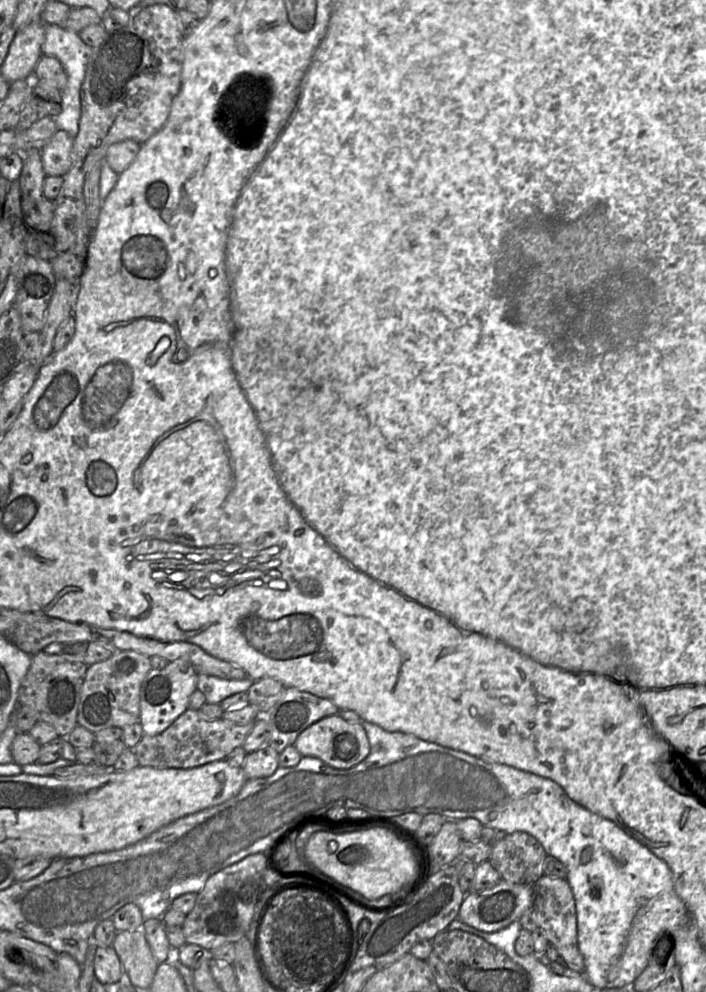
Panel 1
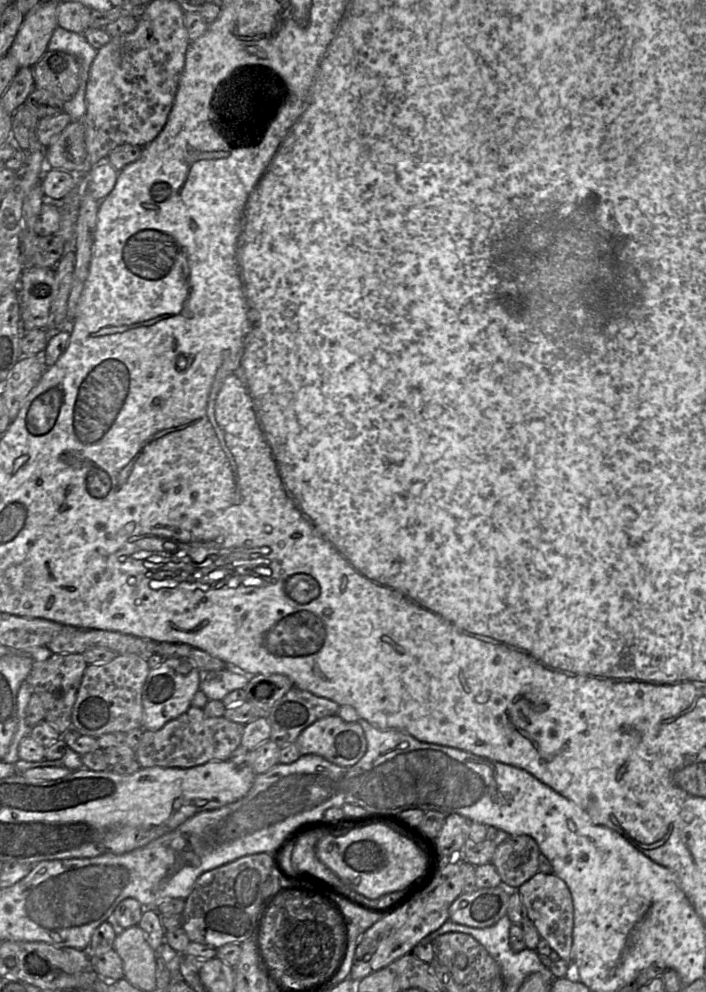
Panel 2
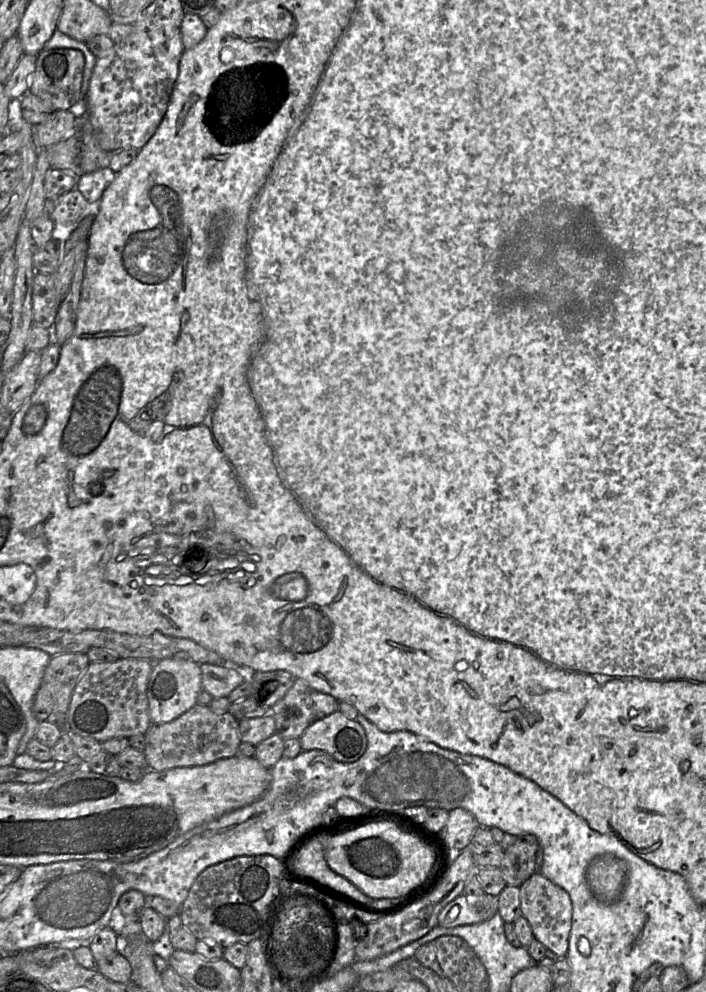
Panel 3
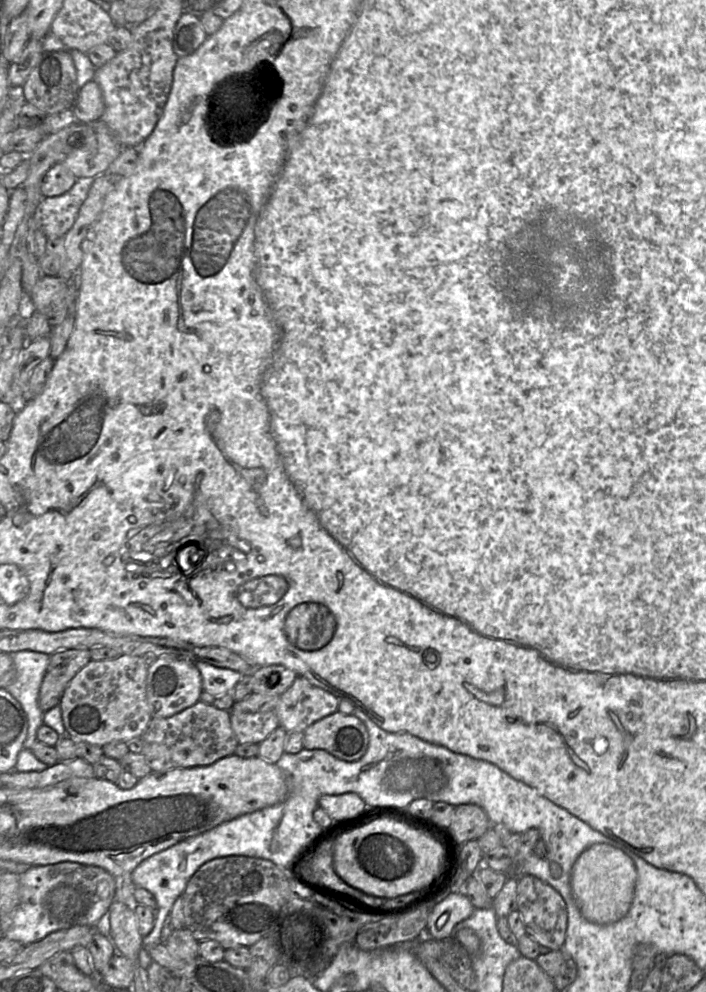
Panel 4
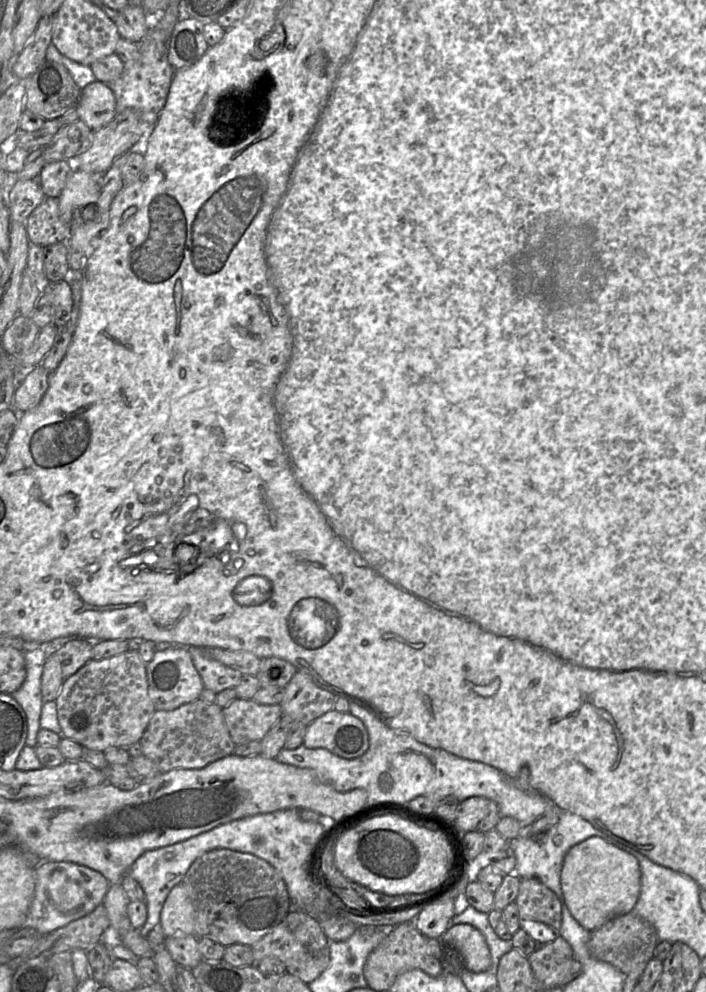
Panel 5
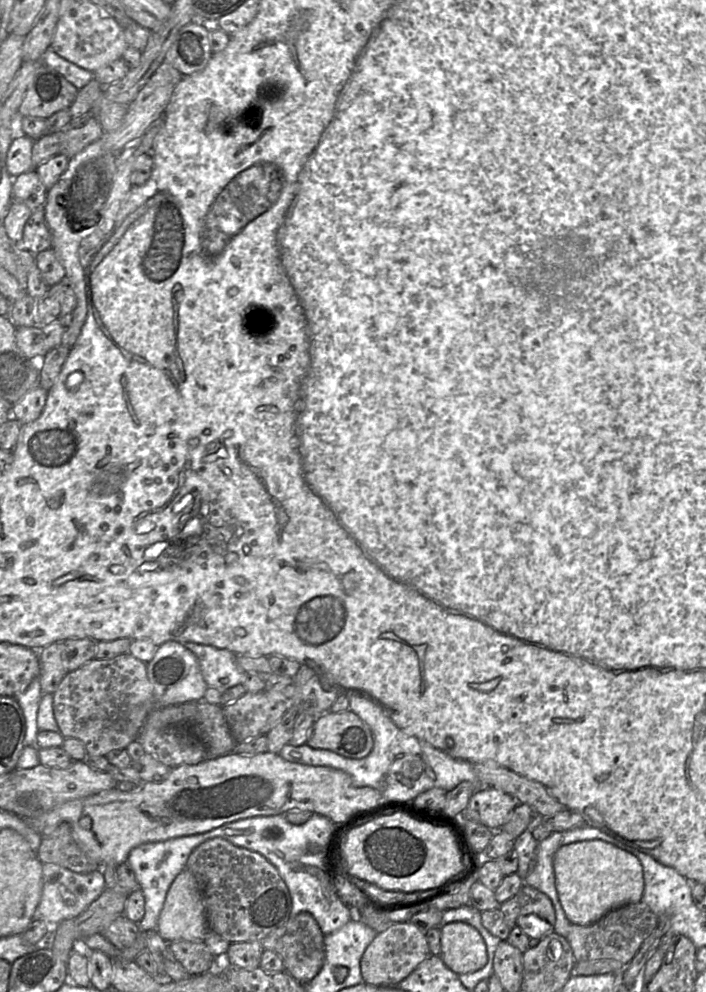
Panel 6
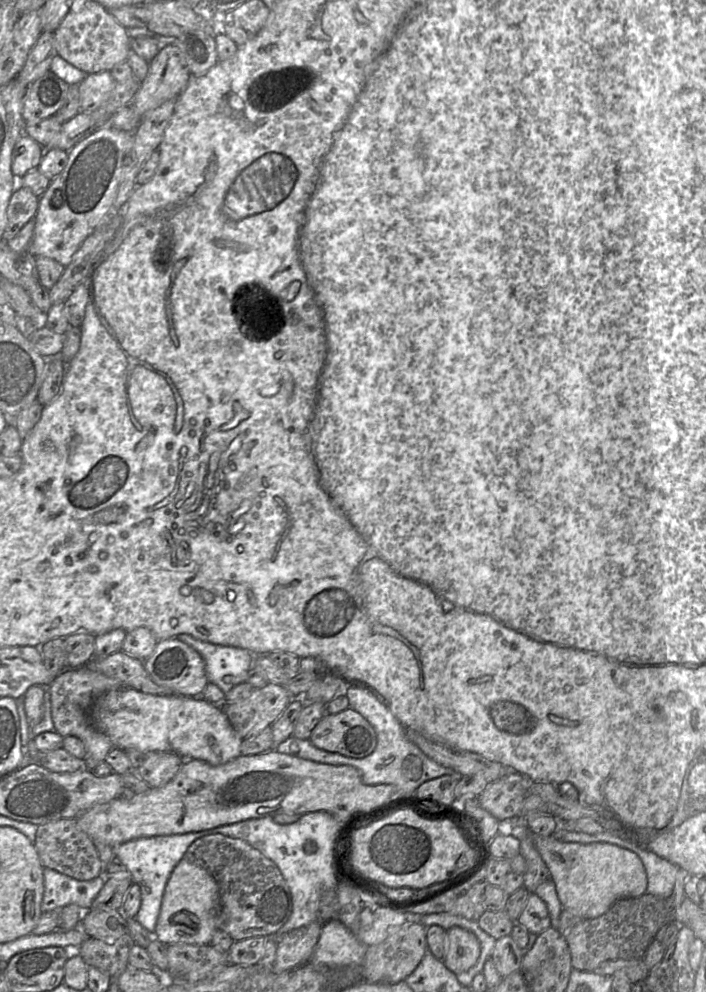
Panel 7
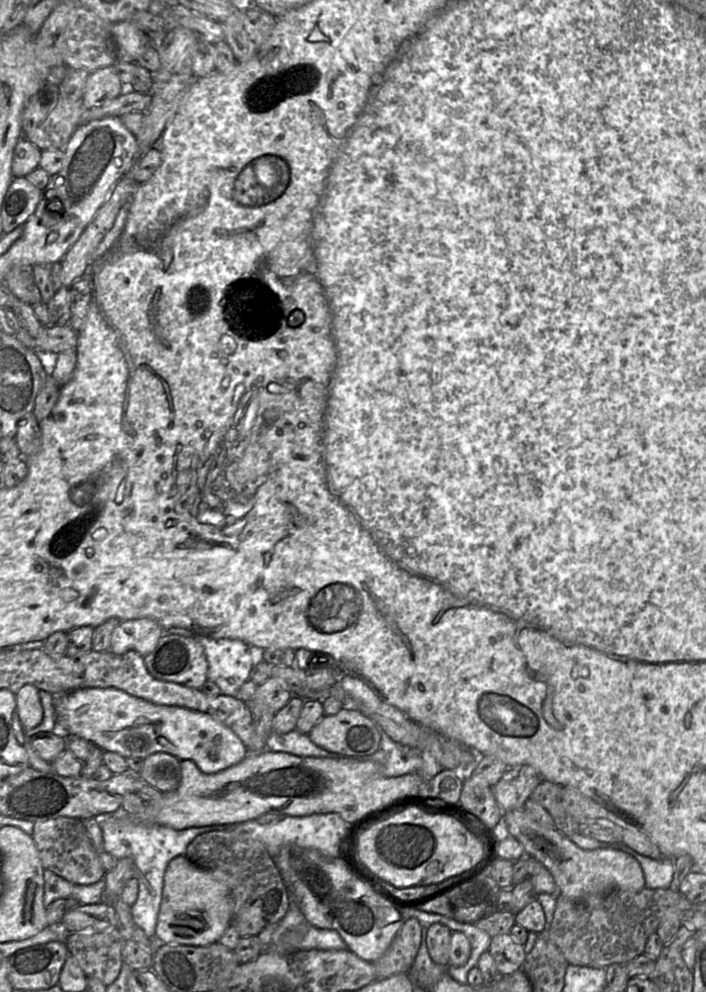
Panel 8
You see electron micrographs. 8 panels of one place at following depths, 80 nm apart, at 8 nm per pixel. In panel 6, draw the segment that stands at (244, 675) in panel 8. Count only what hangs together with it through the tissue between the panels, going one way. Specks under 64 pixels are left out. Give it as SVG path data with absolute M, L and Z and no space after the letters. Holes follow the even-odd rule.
M181 643L197 657L208 687L223 693L231 687L242 684L245 672L239 667L236 654L212 645Z

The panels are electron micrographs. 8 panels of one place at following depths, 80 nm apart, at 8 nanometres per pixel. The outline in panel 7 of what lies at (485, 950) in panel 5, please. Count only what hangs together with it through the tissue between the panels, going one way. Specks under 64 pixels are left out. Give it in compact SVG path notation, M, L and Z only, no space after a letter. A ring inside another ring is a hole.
M459 926L451 927L446 933L443 963L458 975L468 971L480 956L480 943L471 931Z

